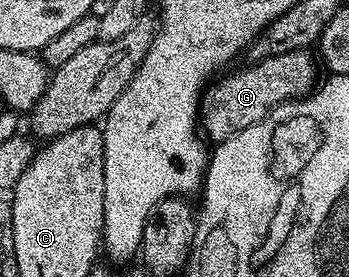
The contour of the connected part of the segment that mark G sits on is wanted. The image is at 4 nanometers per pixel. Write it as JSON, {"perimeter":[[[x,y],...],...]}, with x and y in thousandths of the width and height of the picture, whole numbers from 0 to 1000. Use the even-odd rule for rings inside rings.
{"perimeter":[[[871,177],[754,206],[722,231],[728,235],[711,249],[659,267],[639,292],[616,289],[587,325],[602,350],[582,332],[579,354],[590,365],[590,444],[573,466],[605,513],[653,509],[665,487],[699,480],[711,458],[751,448],[782,394],[817,365],[874,350],[903,318],[914,289],[908,285],[914,238],[905,231],[903,195]]]}

